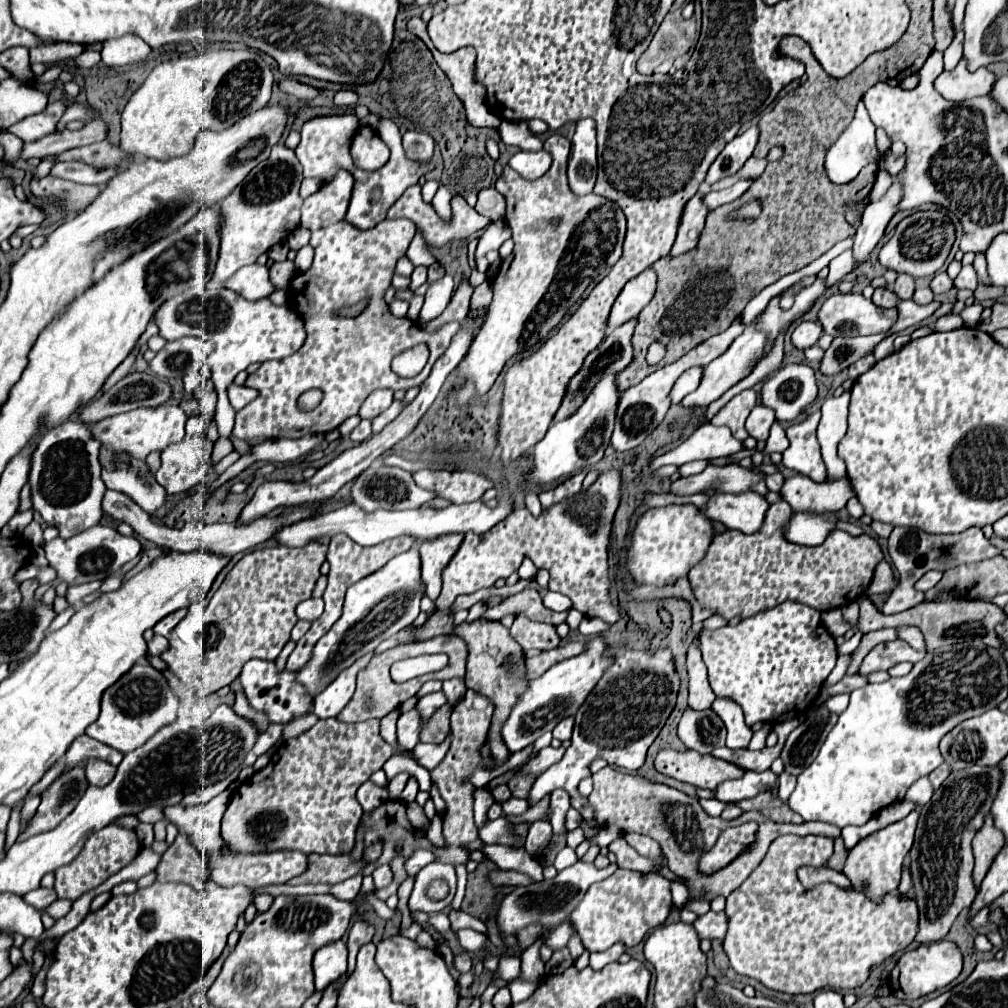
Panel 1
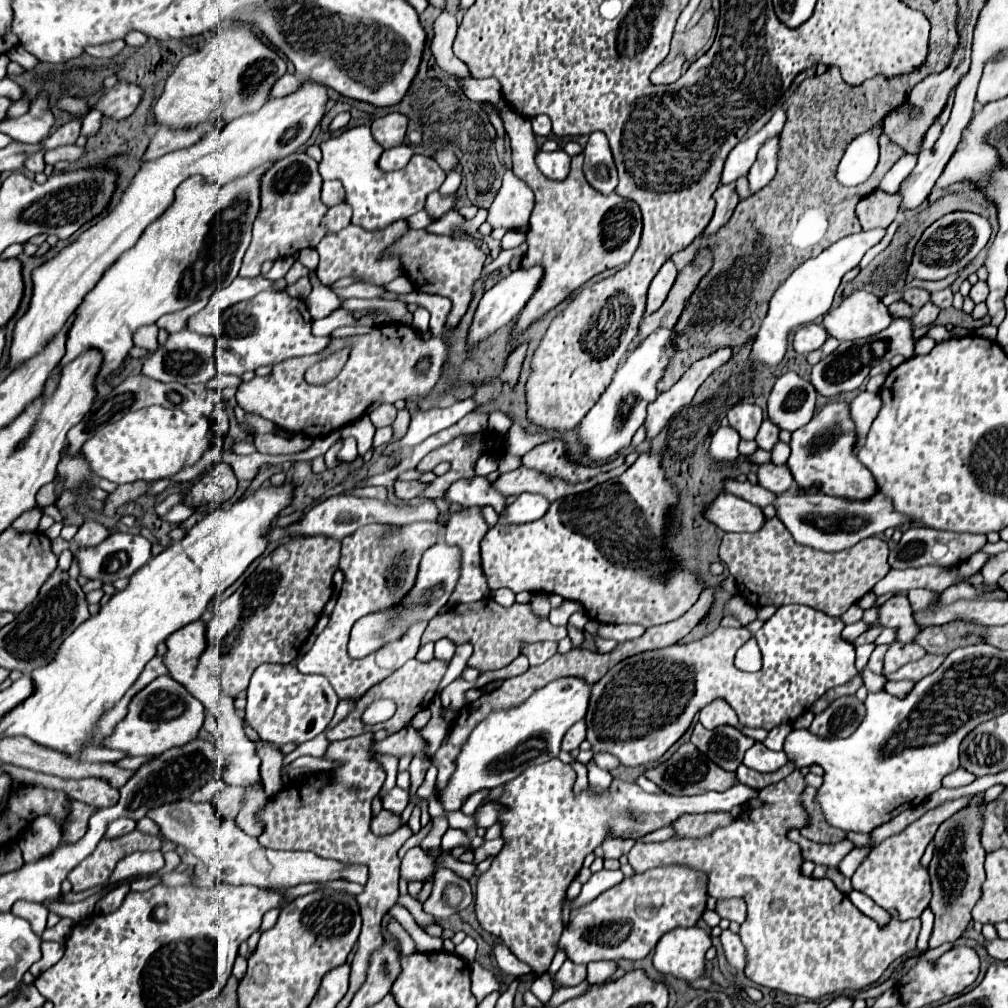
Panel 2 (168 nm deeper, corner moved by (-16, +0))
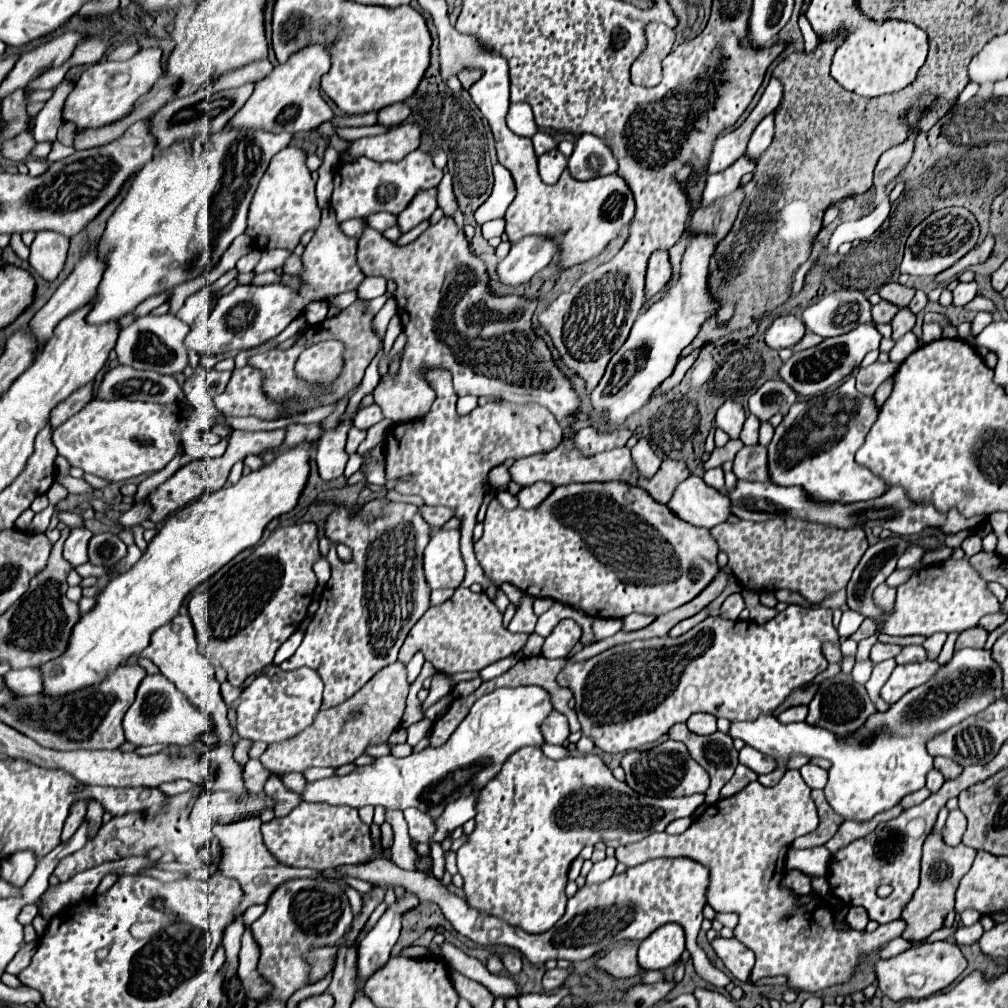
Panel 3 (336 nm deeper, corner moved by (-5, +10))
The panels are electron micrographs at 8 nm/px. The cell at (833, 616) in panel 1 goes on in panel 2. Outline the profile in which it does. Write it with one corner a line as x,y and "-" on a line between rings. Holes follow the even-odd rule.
952,622
952,626
940,626
936,630
922,630
914,642
920,644
930,654
948,654
954,648
978,644
982,626
960,626
960,622

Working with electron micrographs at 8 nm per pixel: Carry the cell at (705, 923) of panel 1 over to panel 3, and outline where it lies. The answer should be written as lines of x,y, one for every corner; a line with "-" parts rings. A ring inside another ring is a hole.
717,936
711,942
711,946
717,952
717,956
723,960
727,970
737,980
749,980
749,972
751,972
751,968
755,964
755,956
753,956
753,952
749,948
745,948
745,944
741,944
735,938

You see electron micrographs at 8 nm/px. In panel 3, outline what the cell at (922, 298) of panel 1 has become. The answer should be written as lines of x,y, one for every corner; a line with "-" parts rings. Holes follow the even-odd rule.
907,306
901,308
901,310
895,314
895,318
891,320
893,340
899,340
903,334
907,334
907,332
915,326
915,320
917,320
917,316
915,316

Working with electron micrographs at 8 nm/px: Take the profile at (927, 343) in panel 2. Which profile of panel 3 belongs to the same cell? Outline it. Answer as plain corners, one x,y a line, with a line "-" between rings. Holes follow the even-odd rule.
907,332
901,340
895,342
893,350
889,352
889,358
891,358
893,362
901,364
901,362
911,354
911,352
917,350
917,346
919,346
919,338
917,338
913,332

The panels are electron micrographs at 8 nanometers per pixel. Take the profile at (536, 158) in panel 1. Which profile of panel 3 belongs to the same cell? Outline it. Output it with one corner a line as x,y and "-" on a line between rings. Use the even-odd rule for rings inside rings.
553,148
553,152
545,152
545,156
539,156
539,174
545,184
555,184
565,166
567,158
557,148

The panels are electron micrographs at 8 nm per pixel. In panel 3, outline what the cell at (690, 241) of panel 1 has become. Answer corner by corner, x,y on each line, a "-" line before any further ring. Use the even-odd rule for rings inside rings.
741,156
735,164
731,164
731,168
727,168
727,170
723,170
719,174
709,174
701,204
709,206
717,198
723,198
723,196
735,192
735,188
739,188
741,176
747,174
747,172
753,172
753,170
755,170
755,162
749,160
747,156

